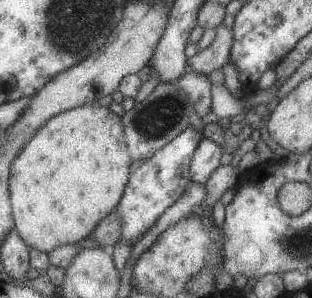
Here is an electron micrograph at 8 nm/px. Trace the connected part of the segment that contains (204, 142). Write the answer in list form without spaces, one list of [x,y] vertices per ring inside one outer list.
[[[201,137],[190,161],[190,179],[204,184],[209,174],[219,165],[223,153],[217,140]]]

